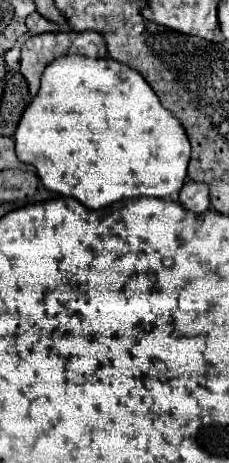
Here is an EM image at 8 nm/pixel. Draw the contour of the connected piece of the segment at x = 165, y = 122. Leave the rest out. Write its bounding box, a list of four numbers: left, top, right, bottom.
[16,54,190,210]

